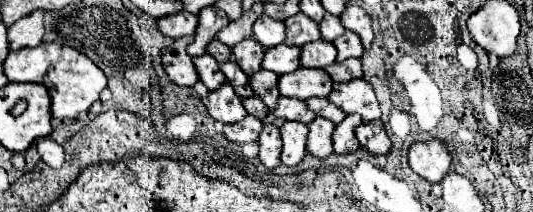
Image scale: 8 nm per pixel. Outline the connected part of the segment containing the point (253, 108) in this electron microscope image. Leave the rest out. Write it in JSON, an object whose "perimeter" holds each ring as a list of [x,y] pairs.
{"perimeter":[[[251,96],[247,100],[243,100],[243,108],[247,108],[249,114],[253,114],[255,118],[259,118],[263,124],[275,124],[277,128],[281,128],[287,120],[281,120],[281,118],[275,118],[273,112],[257,98],[257,96]]]}

